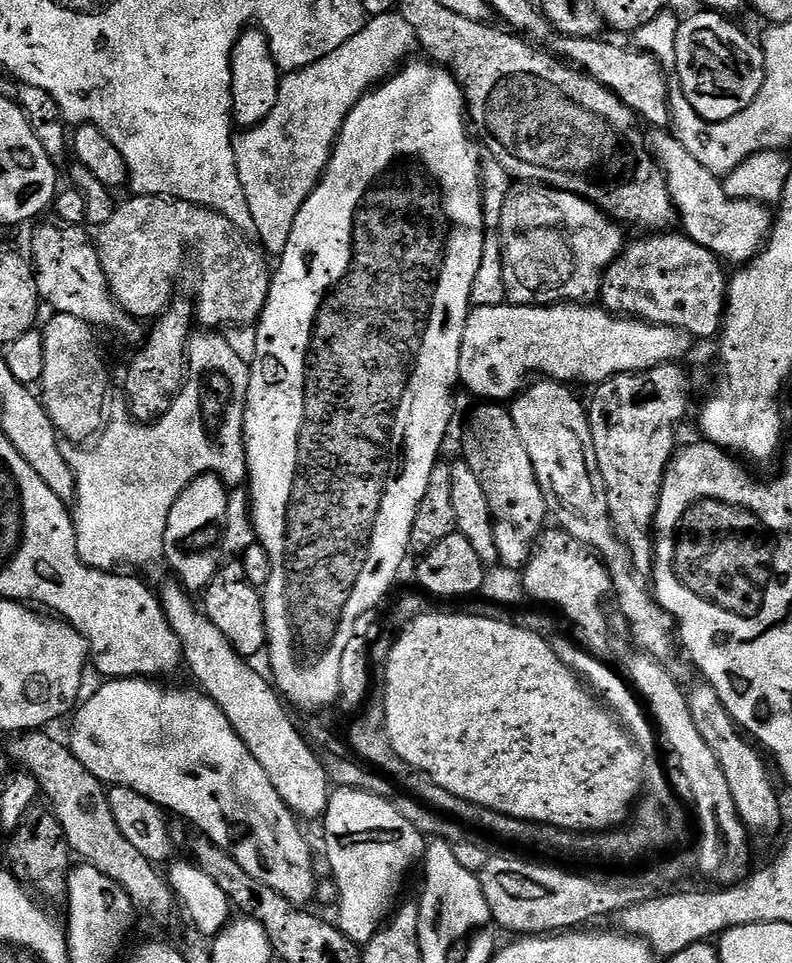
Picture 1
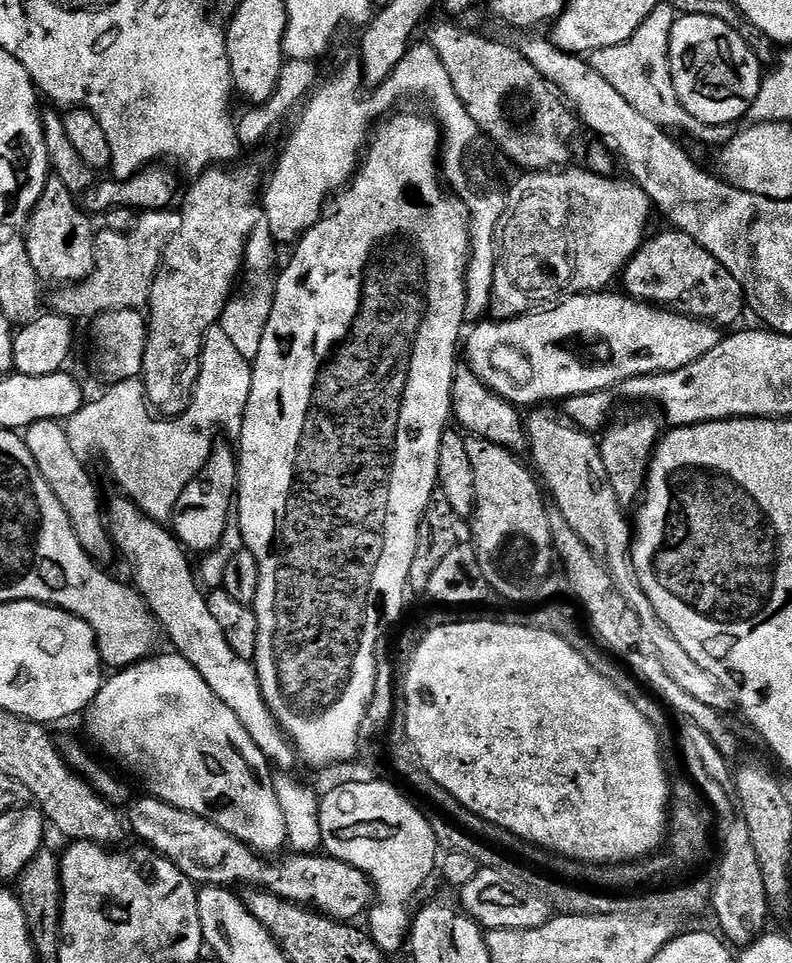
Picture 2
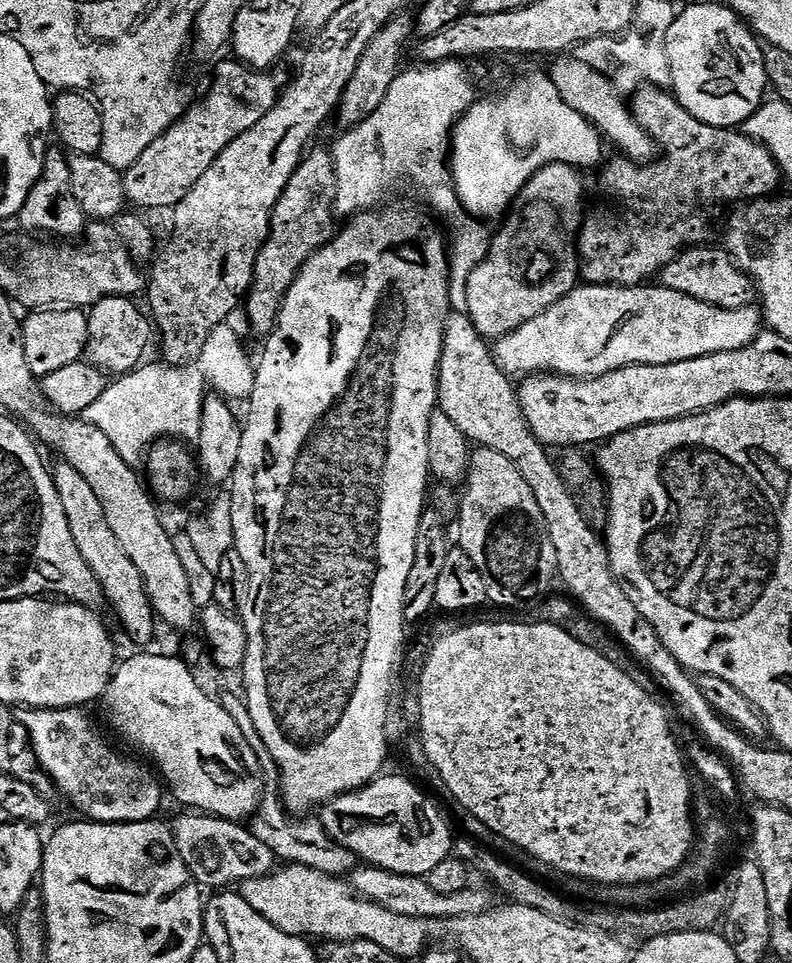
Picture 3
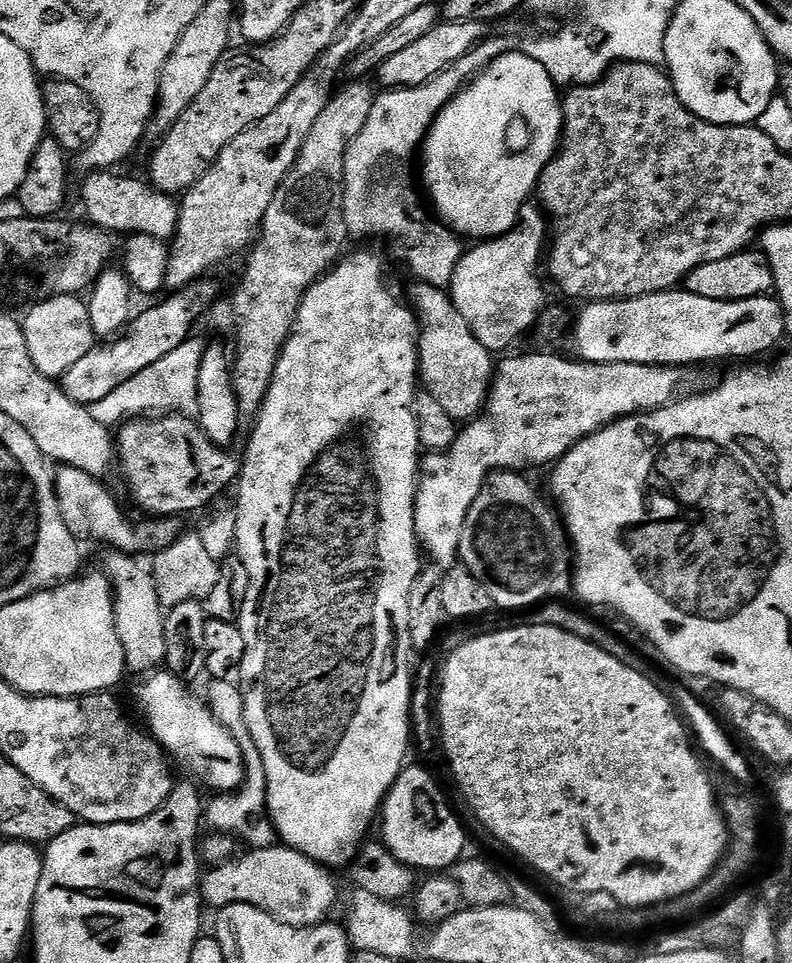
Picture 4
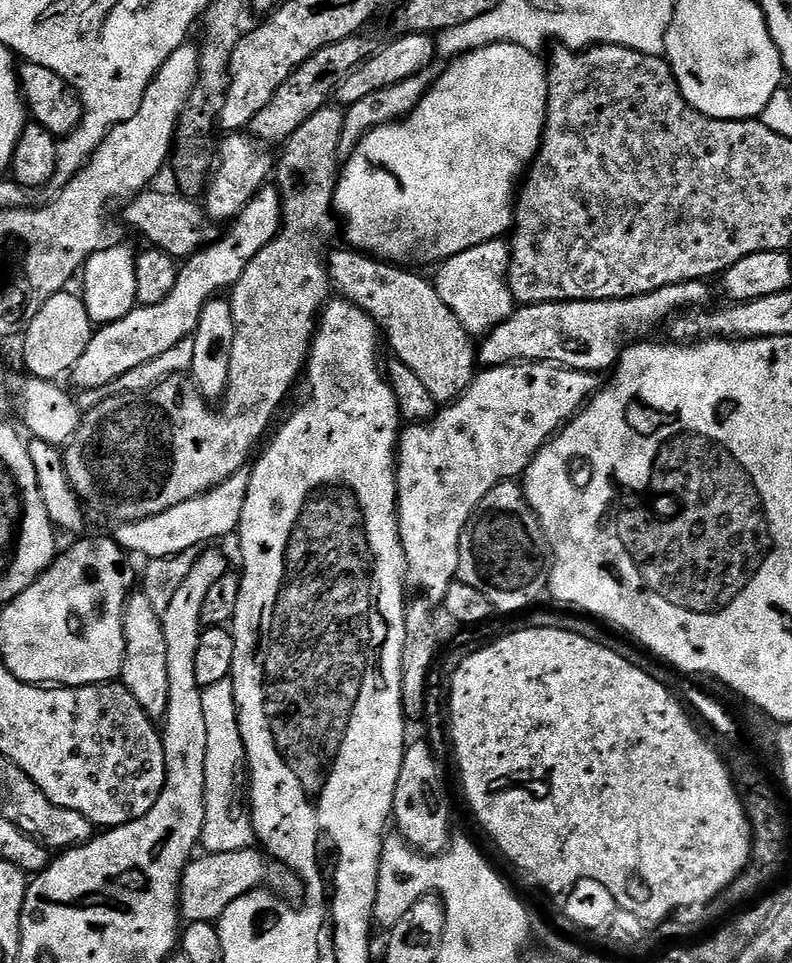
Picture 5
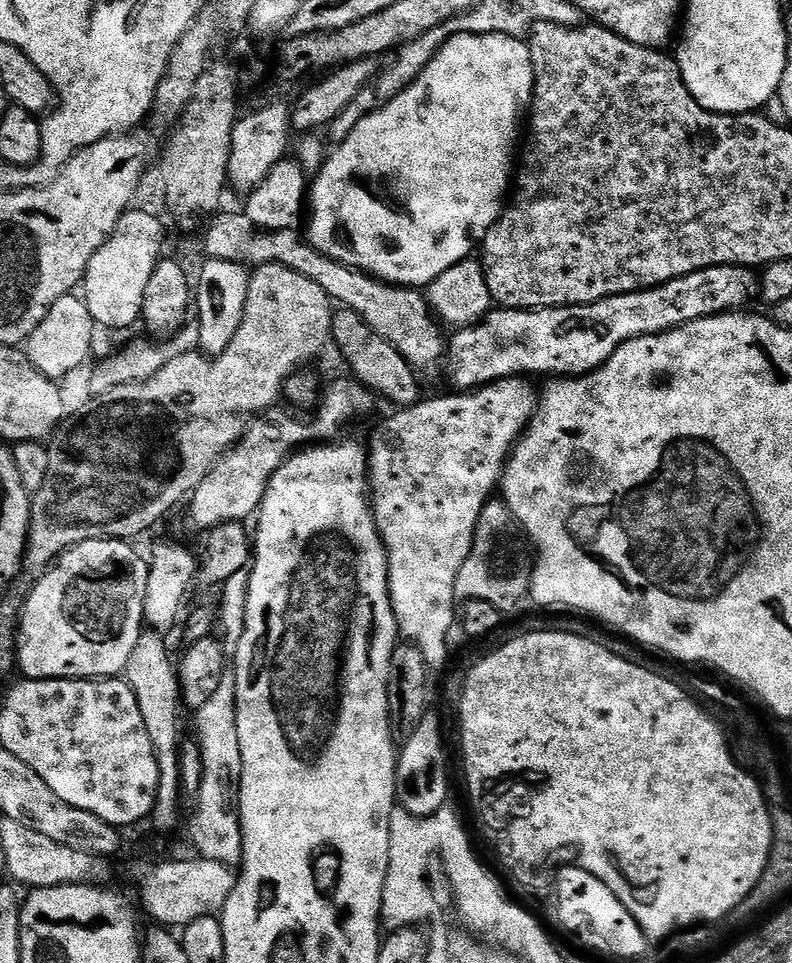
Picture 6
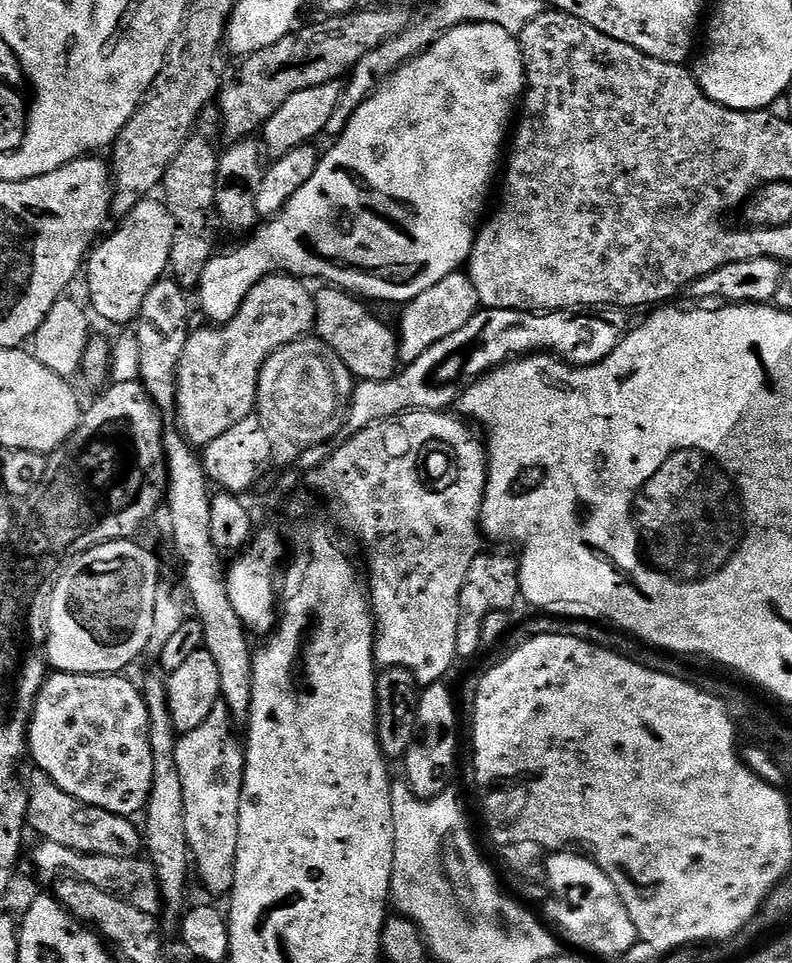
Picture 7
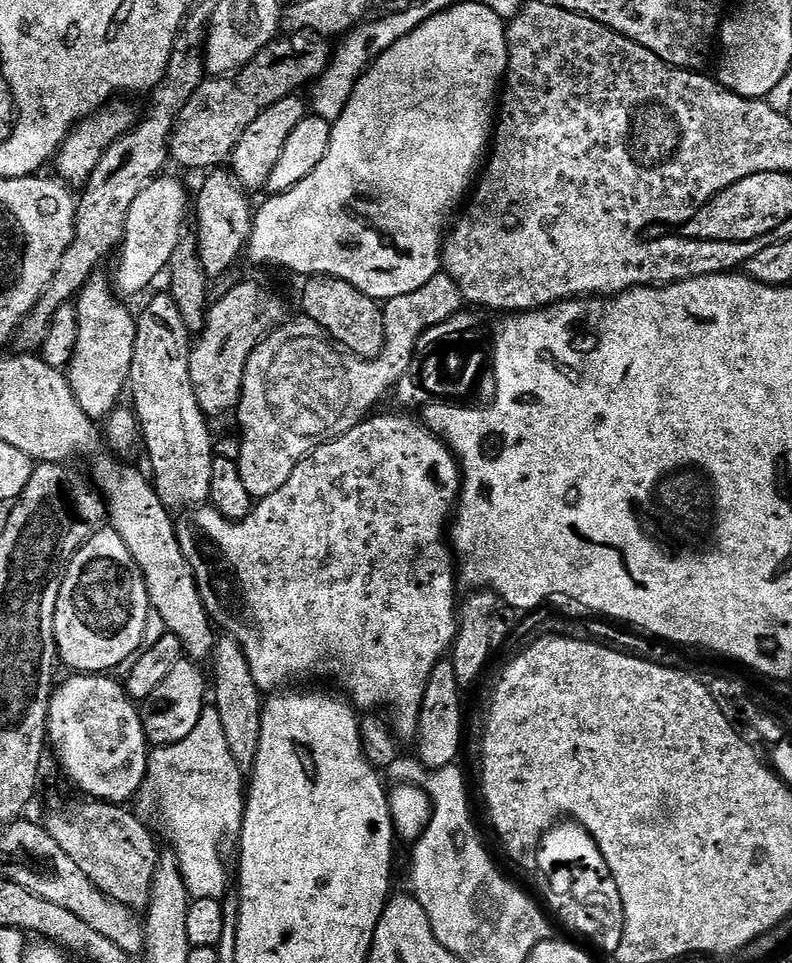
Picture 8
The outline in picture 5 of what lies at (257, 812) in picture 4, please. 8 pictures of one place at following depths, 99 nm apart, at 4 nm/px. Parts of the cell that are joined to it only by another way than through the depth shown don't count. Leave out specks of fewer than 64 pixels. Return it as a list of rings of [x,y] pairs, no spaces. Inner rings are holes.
[[[231,679],[214,682],[214,686],[204,689],[202,710],[206,713],[206,822],[200,835],[200,844],[205,853],[241,852],[257,843],[256,827],[252,824],[252,814],[246,803],[246,792],[240,789],[240,771],[246,768],[247,748],[240,729],[240,709],[236,707],[234,686]]]

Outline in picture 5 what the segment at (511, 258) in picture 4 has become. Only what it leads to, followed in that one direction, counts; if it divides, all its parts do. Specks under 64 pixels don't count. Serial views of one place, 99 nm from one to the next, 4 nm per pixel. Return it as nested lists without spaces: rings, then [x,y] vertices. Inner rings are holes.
[[[501,238],[474,246],[462,254],[454,254],[437,267],[440,269],[434,275],[434,283],[438,298],[454,310],[458,322],[462,322],[473,337],[483,337],[512,316],[514,301],[508,285],[509,255],[509,241]]]

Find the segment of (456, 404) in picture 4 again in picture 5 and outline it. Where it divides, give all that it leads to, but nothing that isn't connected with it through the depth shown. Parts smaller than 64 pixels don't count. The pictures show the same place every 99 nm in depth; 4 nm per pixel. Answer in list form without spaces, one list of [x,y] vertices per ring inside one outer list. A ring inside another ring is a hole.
[[[351,246],[336,248],[326,256],[328,279],[331,280],[333,289],[343,299],[351,304],[357,304],[373,320],[380,329],[383,339],[392,346],[392,356],[400,360],[426,385],[426,390],[434,394],[437,405],[443,406],[460,399],[460,395],[472,384],[472,378],[478,371],[478,348],[473,337],[464,329],[462,322],[438,298],[438,290],[431,279],[419,276],[419,271],[409,270],[404,266],[397,266],[387,260],[369,256],[367,252],[357,252]]]

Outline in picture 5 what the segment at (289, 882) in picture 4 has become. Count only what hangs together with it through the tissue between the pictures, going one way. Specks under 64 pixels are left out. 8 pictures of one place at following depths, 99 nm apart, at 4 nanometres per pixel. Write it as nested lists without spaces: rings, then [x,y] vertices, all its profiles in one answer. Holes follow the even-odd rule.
[[[255,847],[241,852],[214,852],[201,857],[201,860],[200,857],[193,859],[180,882],[180,910],[183,919],[188,922],[219,921],[221,914],[231,904],[238,902],[238,898],[257,891],[263,885],[260,883],[268,876],[269,857]]]

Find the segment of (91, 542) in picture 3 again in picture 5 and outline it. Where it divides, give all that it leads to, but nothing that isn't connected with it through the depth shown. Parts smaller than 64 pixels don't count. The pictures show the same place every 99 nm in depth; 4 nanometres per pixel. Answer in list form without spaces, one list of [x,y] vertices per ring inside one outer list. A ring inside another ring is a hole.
[[[147,594],[133,595],[124,612],[124,637],[126,638],[126,654],[124,655],[124,671],[122,683],[134,698],[138,698],[138,706],[146,710],[146,714],[154,722],[163,721],[170,702],[170,673],[166,666],[166,634],[161,613],[152,604]]]

